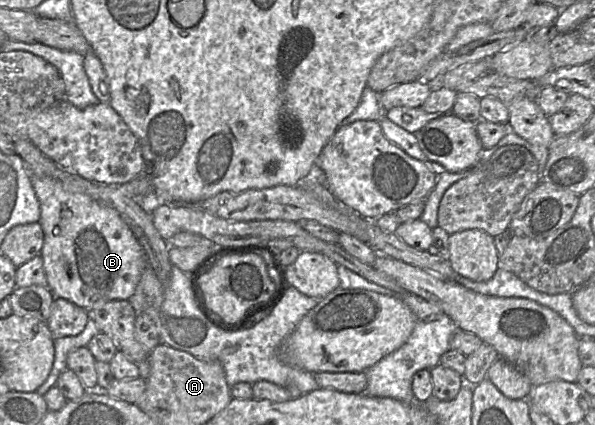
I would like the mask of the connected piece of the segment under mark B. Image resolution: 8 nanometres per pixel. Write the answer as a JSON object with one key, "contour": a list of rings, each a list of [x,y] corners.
{"contour":[[[30,179],[39,200],[38,223],[44,233],[40,255],[53,295],[87,311],[106,301],[129,300],[148,263],[143,247],[119,212],[87,195],[67,191],[55,179]]]}

